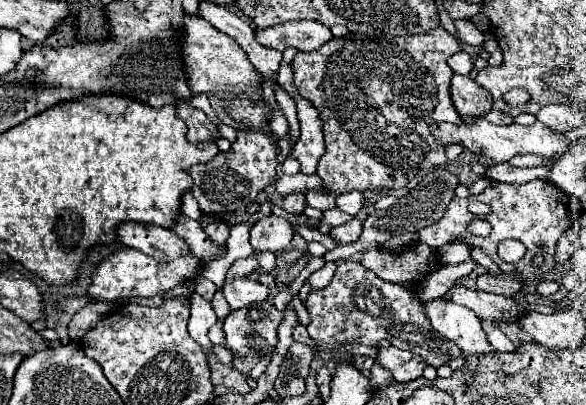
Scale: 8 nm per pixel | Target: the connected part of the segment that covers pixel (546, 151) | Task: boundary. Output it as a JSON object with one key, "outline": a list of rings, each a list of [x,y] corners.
{"outline":[[[476,118],[472,124],[462,122],[458,126],[430,122],[430,134],[444,148],[448,148],[452,144],[460,144],[464,150],[468,150],[472,154],[482,154],[494,162],[508,162],[516,154],[540,154],[544,158],[550,158],[556,154],[562,156],[570,148],[570,144],[562,132],[550,130],[542,122],[534,122],[532,126],[520,126],[516,122],[508,124],[508,126],[496,126],[496,124],[488,122],[486,118]]]}

